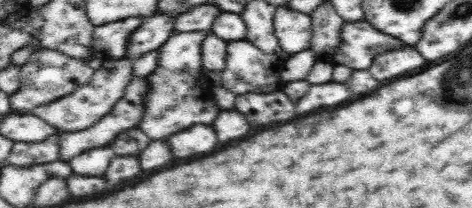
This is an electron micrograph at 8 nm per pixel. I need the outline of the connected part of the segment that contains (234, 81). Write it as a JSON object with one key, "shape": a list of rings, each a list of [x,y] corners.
{"shape":[[[245,39],[230,42],[227,45],[226,67],[221,71],[221,85],[236,95],[248,91],[278,91],[282,87],[278,67],[279,56],[270,57]]]}

